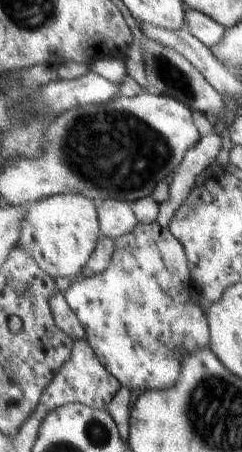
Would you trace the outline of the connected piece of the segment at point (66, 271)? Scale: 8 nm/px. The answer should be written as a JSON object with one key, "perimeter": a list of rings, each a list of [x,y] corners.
{"perimeter":[[[71,193],[70,195],[50,196],[38,200],[36,203],[24,203],[20,207],[26,210],[26,215],[21,227],[18,247],[29,251],[30,255],[33,255],[34,261],[50,277],[78,278],[82,276],[83,267],[94,253],[98,238],[102,234],[94,201],[81,193]]]}

